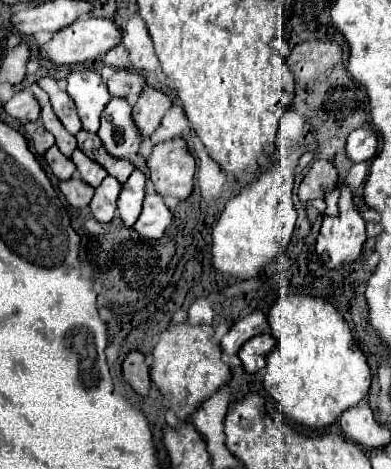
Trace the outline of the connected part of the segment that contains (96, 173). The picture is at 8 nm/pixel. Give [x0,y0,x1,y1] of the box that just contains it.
[71,149,107,187]

